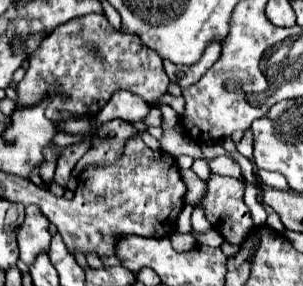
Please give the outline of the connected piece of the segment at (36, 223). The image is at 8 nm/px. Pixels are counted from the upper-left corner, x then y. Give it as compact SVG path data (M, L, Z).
M26 207L24 223L18 229L18 247L20 247L20 259L30 265L32 259L40 251L48 251L50 247L50 233L48 233L48 219L44 219L42 211L38 207Z

